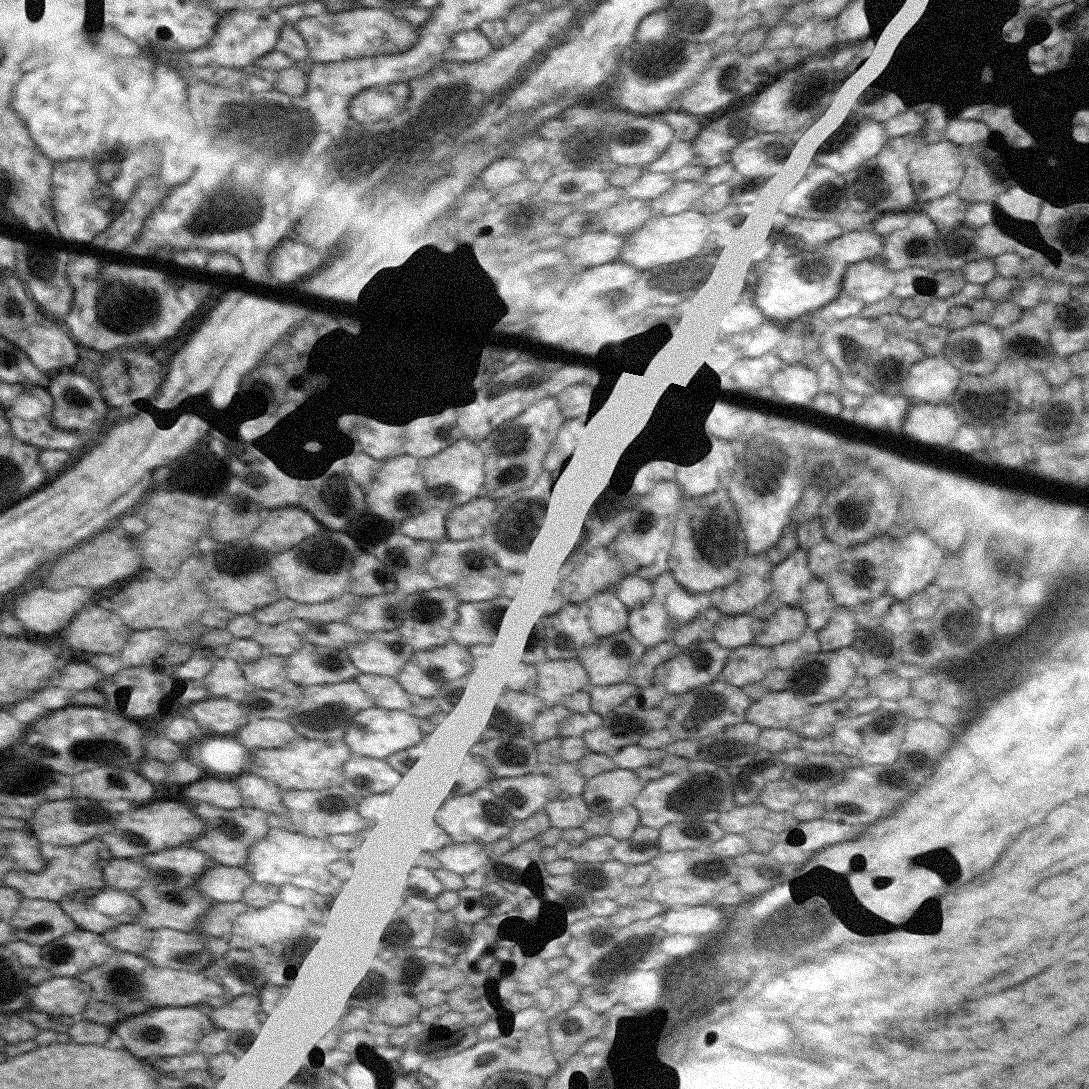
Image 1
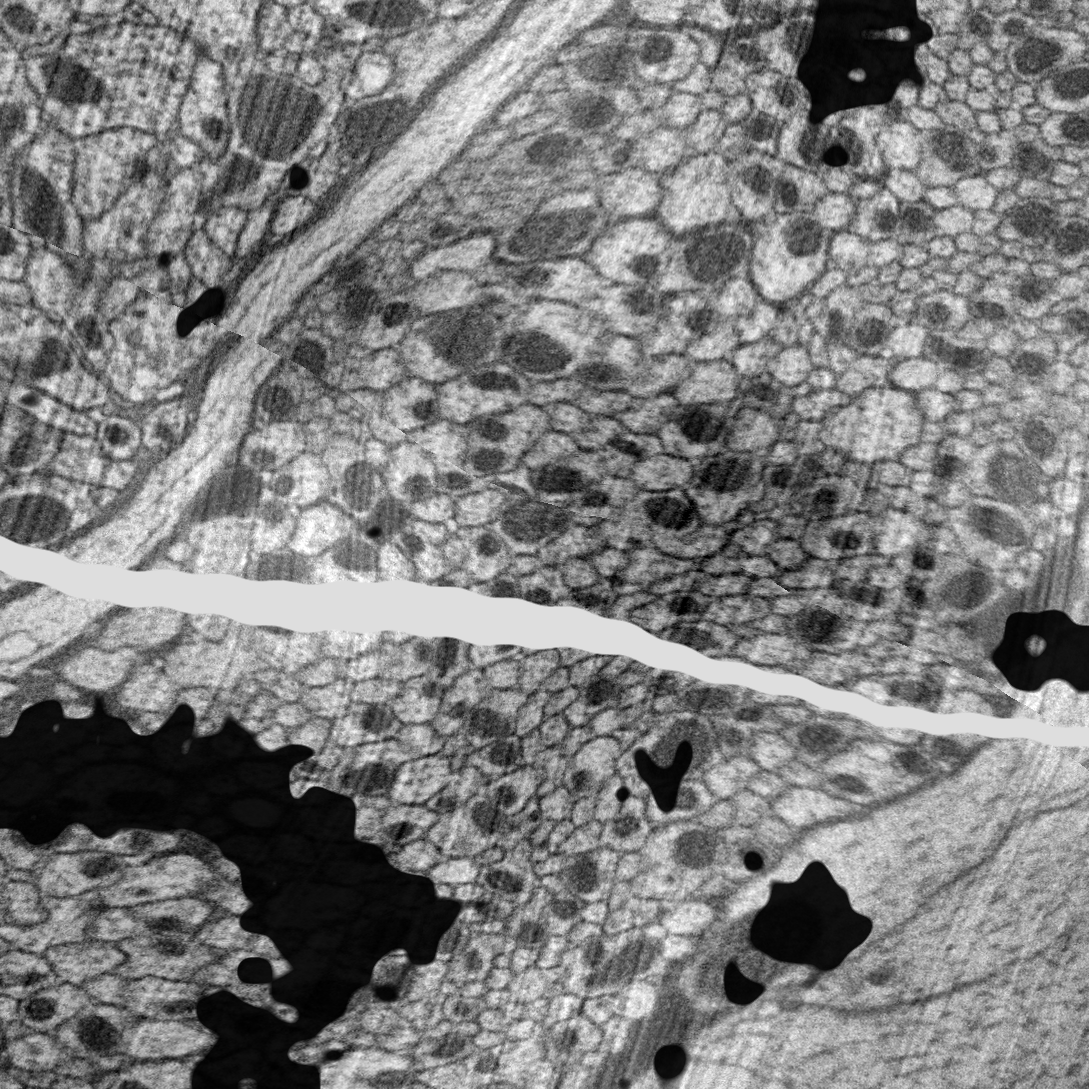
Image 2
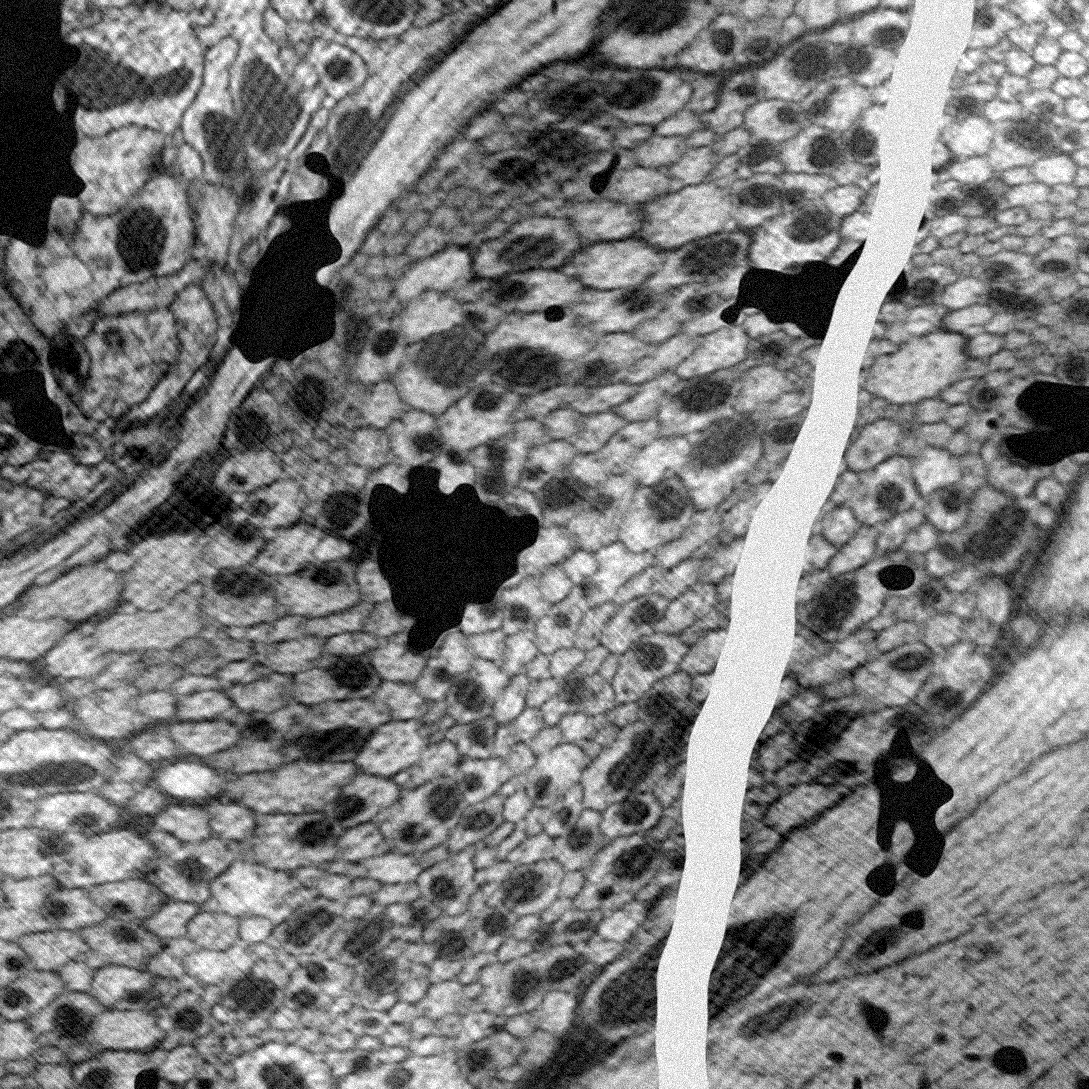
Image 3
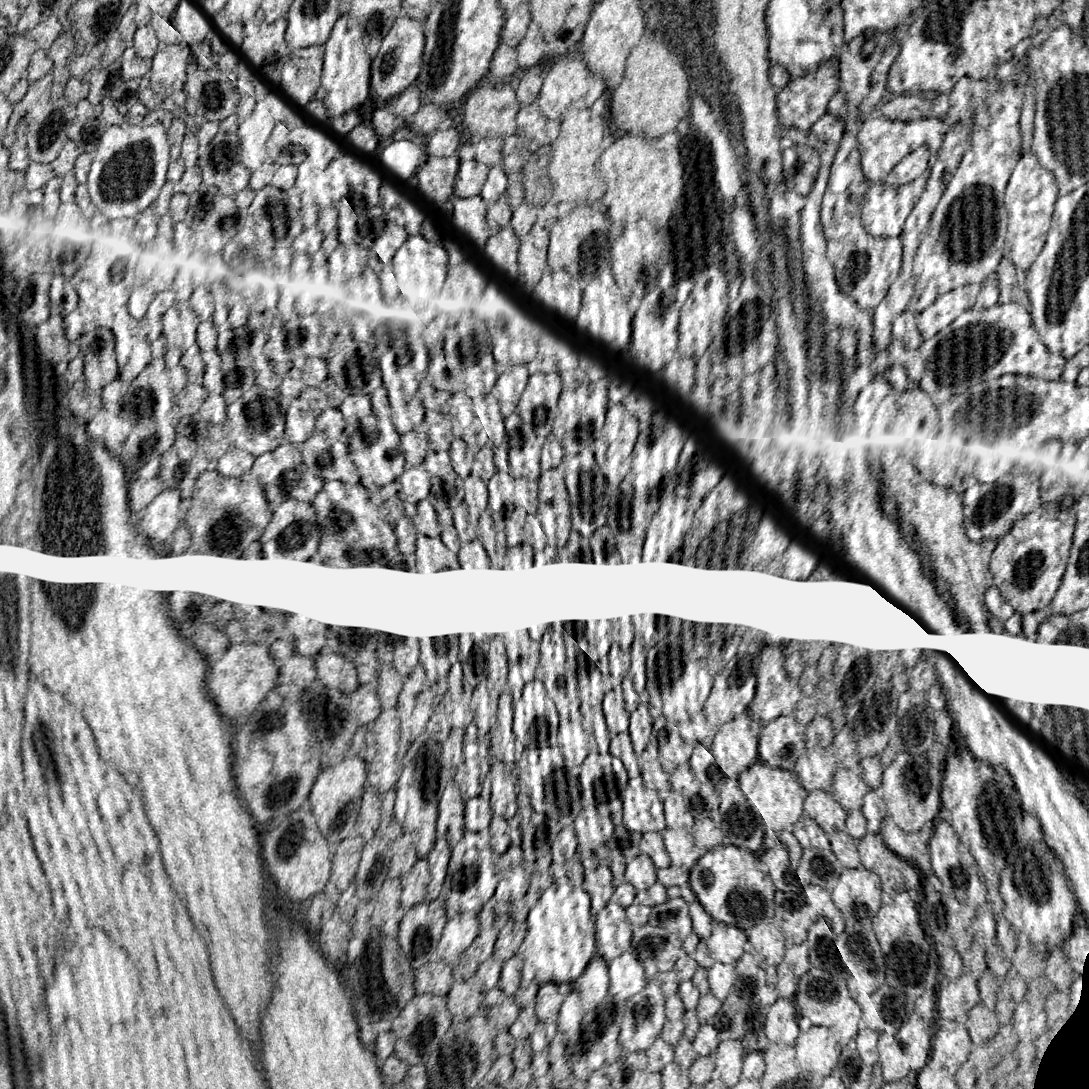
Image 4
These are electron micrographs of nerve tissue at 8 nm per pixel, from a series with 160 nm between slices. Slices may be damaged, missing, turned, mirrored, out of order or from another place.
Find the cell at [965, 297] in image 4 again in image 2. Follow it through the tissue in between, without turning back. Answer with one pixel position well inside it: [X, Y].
[226, 227]

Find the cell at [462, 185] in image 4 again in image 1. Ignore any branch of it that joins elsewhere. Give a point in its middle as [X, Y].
[227, 677]

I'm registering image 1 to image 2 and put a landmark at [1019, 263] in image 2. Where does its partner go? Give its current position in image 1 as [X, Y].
[1063, 287]

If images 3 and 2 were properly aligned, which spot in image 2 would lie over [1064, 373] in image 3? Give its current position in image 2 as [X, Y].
[1028, 441]

